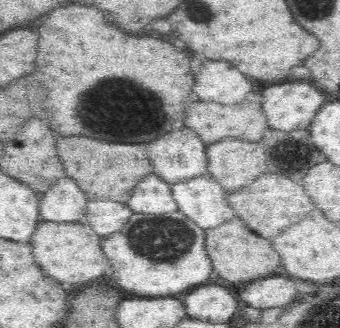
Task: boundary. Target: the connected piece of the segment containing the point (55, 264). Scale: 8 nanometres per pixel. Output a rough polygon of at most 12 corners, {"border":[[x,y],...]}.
{"border":[[40,223],[34,259],[56,281],[84,283],[110,265],[80,223]]}

